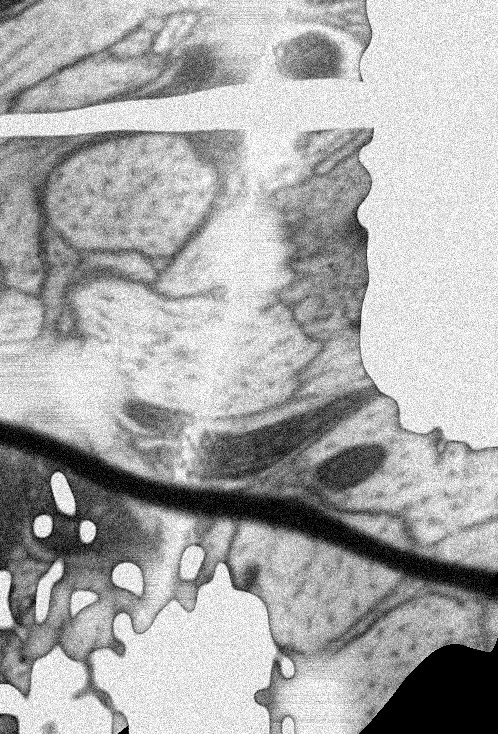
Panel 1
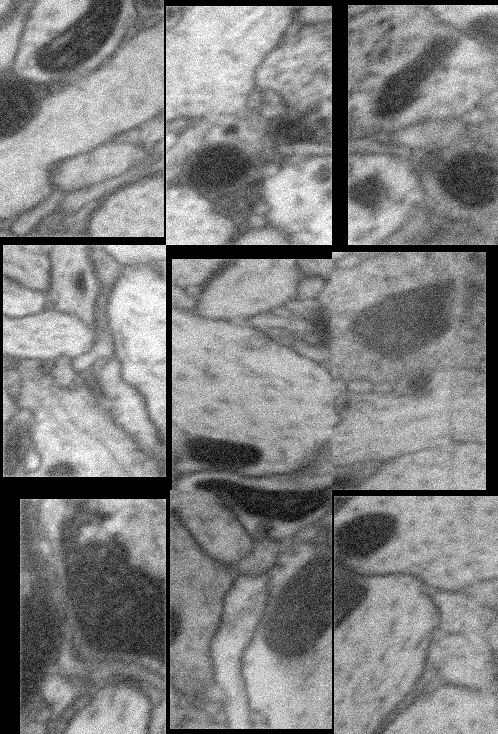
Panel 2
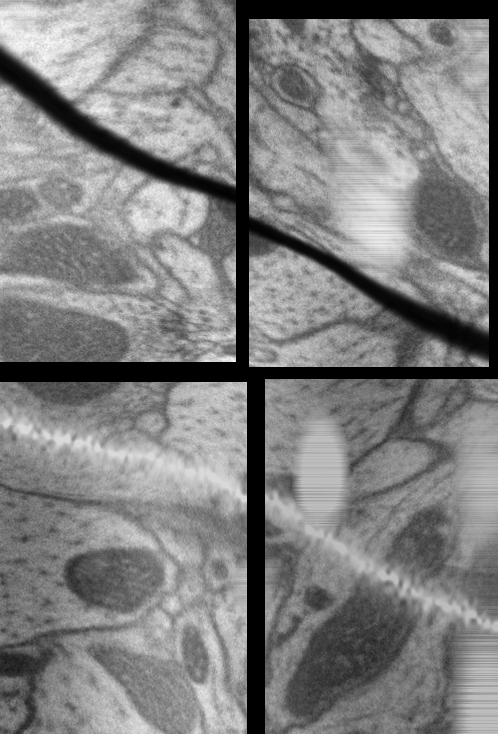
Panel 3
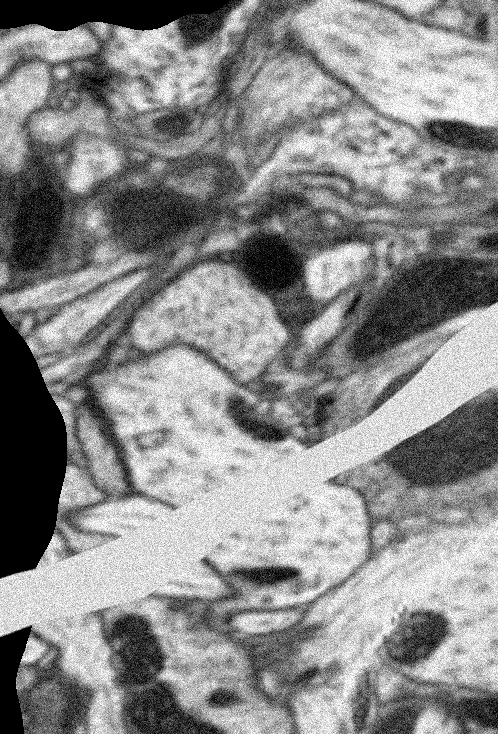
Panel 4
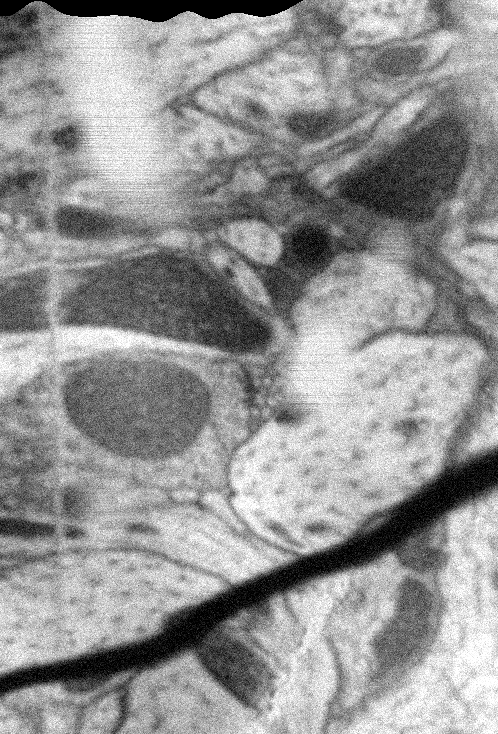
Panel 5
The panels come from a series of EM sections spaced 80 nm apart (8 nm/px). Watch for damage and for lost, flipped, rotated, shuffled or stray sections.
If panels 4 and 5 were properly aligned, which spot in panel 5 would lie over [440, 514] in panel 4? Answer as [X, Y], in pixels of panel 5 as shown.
[151, 485]

